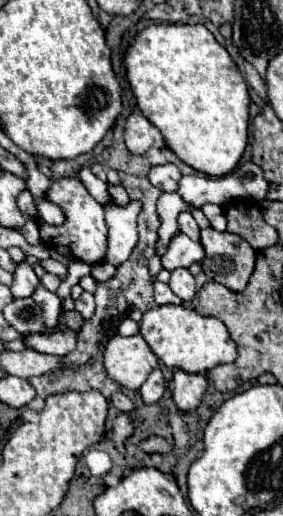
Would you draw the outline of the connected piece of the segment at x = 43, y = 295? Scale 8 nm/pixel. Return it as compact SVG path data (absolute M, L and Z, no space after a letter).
M43 284L37 286L35 294L31 296L43 310L43 326L47 330L55 328L57 326L57 316L59 316L59 310L61 310L61 300L55 292L49 292L43 288Z

